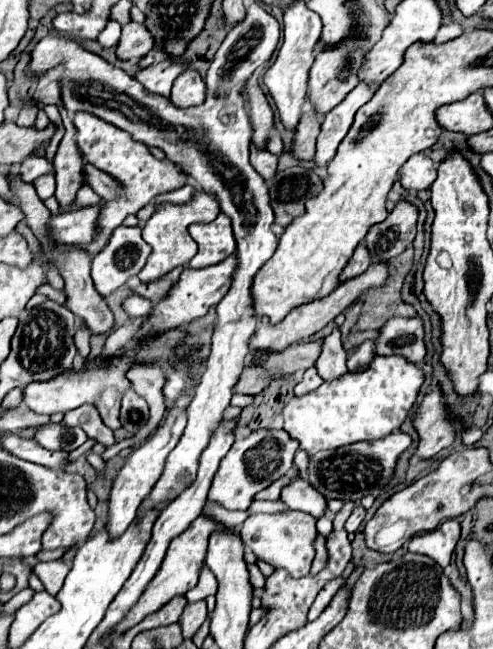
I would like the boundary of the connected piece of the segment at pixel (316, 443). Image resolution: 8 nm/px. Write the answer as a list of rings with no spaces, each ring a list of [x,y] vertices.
[[[376,356],[374,362],[362,370],[362,372],[348,372],[332,382],[324,382],[318,390],[302,396],[302,398],[292,398],[282,414],[284,414],[284,430],[300,442],[300,448],[304,448],[310,456],[314,456],[320,450],[326,448],[340,448],[348,446],[352,442],[360,440],[378,440],[384,438],[404,424],[404,420],[410,416],[410,408],[418,398],[418,392],[424,384],[424,372],[414,364],[408,362],[406,358],[400,356]]]

